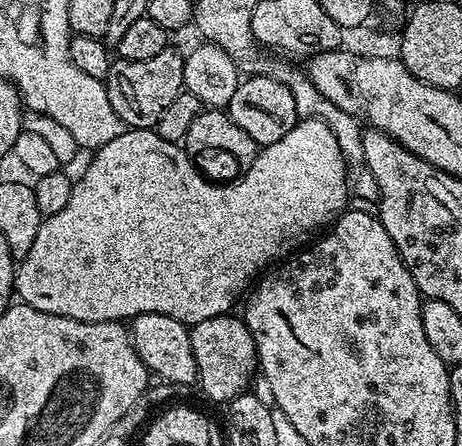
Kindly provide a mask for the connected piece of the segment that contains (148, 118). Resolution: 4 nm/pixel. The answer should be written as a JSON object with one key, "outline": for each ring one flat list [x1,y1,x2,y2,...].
{"outline":[[169,47,153,59,112,60,105,84,109,103,113,103,113,111,117,111,124,126,133,129,154,129,162,113,169,108,169,103,173,103,173,99,177,99,177,95,184,92,183,58,182,52,178,53,175,47]]}

